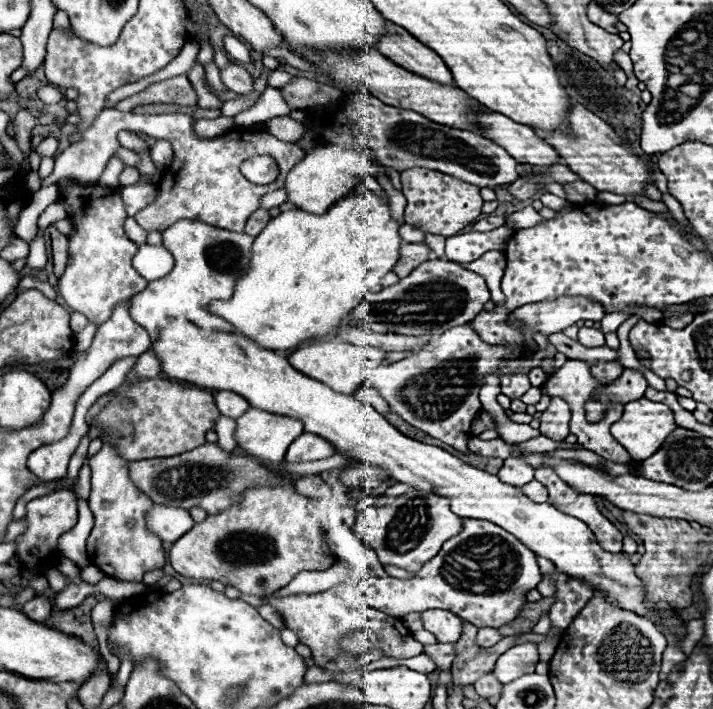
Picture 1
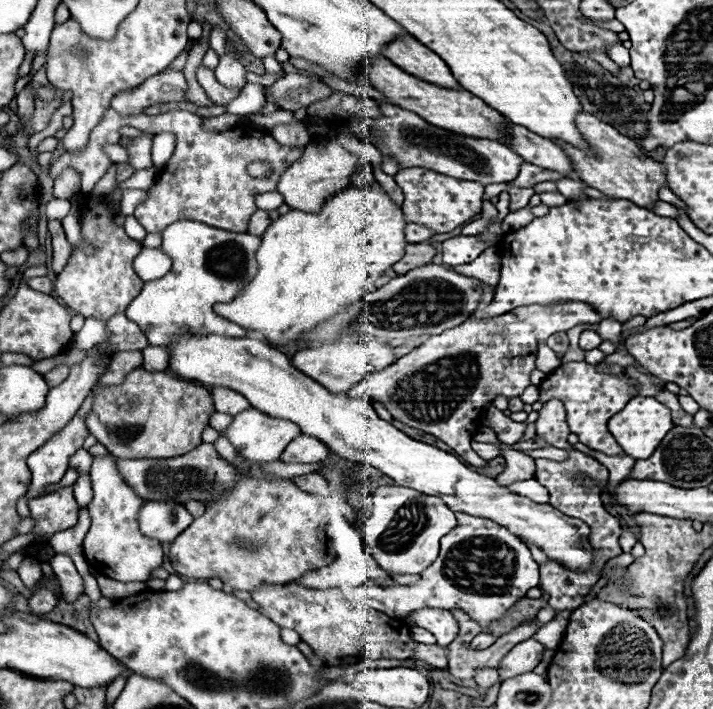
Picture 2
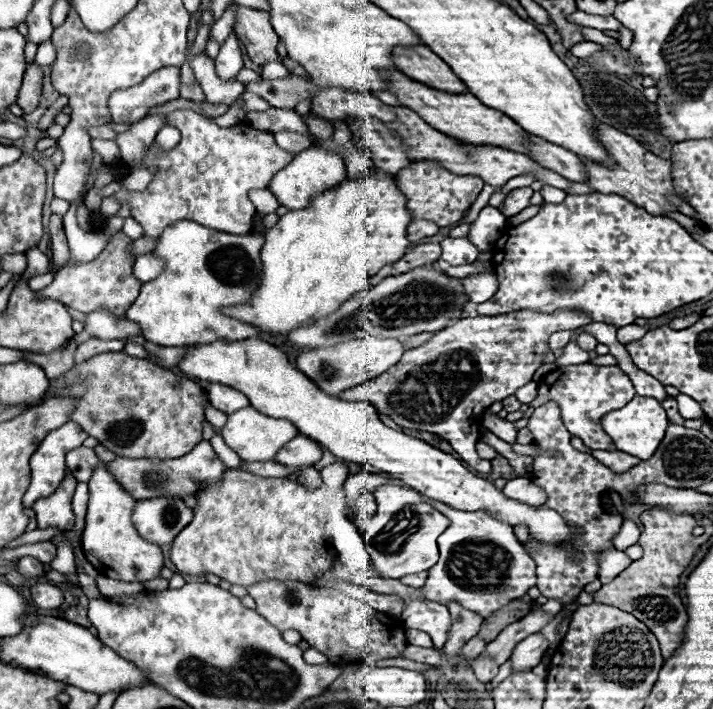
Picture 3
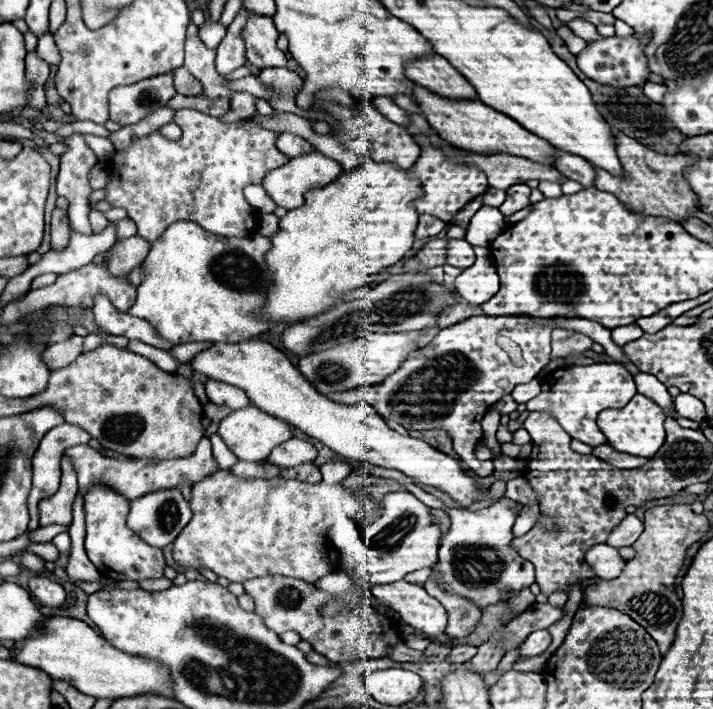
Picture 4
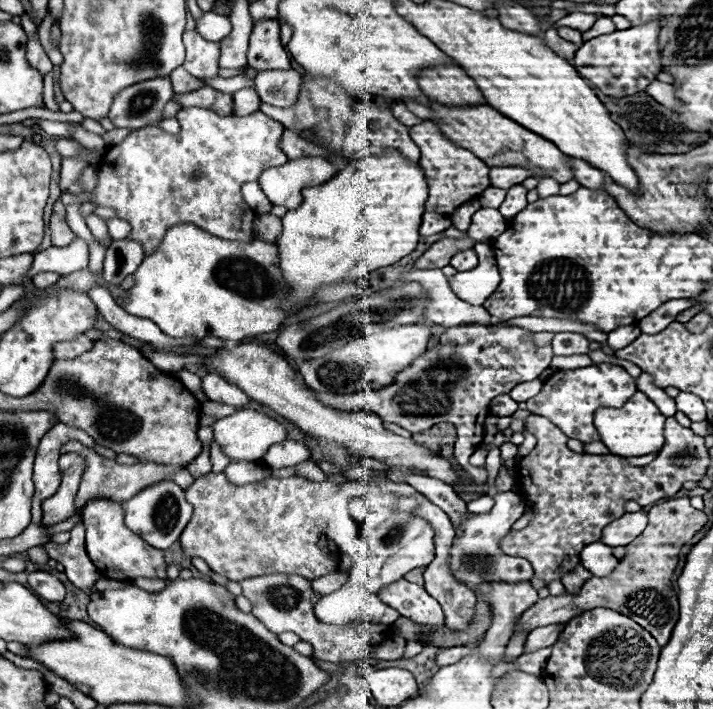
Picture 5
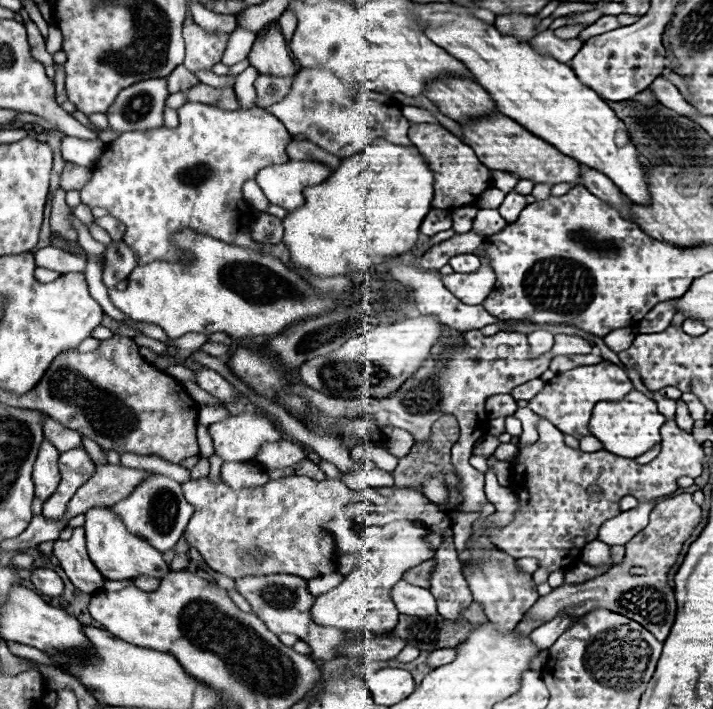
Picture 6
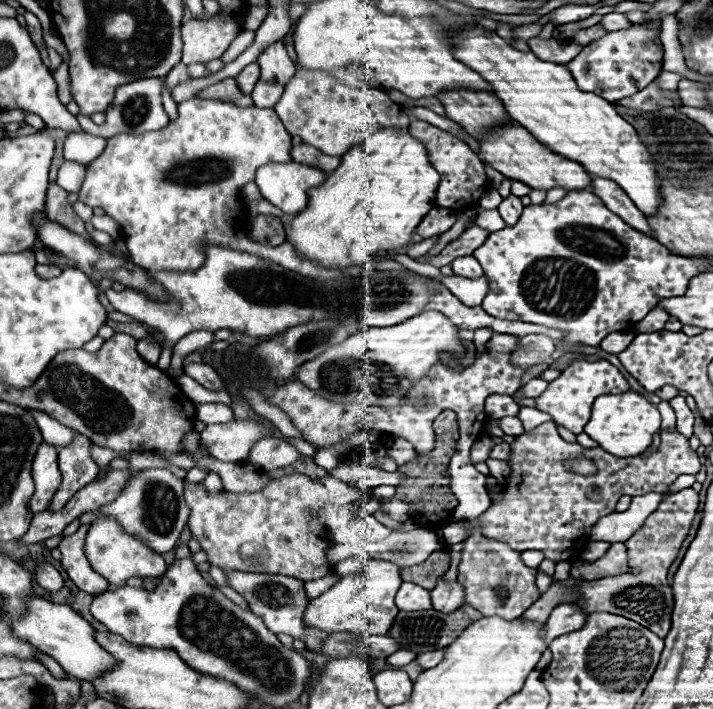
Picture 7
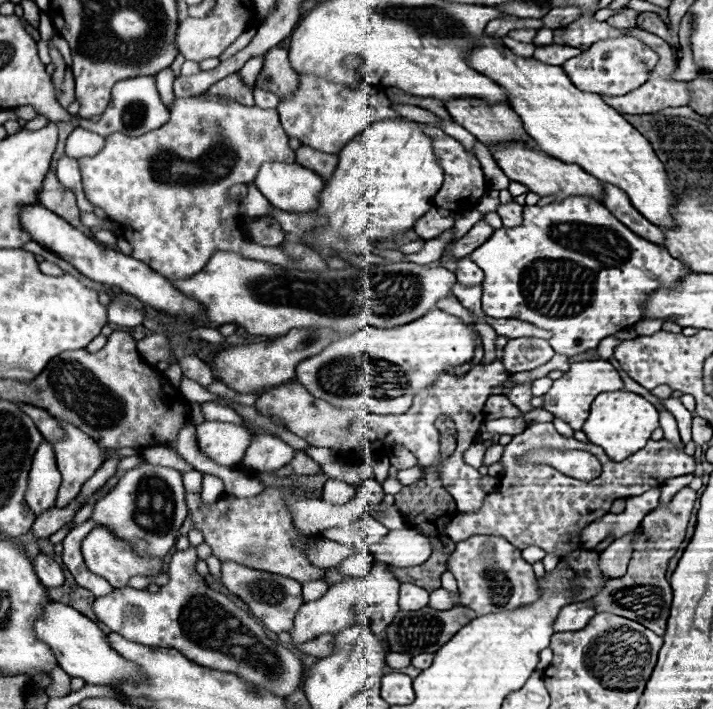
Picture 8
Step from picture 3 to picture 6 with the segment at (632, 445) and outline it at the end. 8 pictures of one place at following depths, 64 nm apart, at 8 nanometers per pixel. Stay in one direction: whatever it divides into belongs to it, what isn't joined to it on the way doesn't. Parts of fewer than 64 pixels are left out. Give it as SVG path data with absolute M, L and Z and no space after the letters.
M634 390L620 402L598 402L592 410L590 432L604 444L608 452L622 458L638 458L660 444L660 426L664 422L666 418L656 410L656 402Z

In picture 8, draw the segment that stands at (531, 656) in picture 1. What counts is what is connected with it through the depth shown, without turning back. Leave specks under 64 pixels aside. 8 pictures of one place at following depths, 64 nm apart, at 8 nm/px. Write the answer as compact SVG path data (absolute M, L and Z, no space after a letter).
M574 602L572 606L564 606L564 610L560 610L560 618L556 618L554 632L570 632L570 630L580 630L584 628L590 618L596 614L596 610L592 608L592 602Z

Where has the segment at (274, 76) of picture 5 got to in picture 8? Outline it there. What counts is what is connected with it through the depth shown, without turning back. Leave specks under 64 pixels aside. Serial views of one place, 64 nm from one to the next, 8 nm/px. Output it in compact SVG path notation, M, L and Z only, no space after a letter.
M256 86L254 88L254 102L260 108L276 108L278 102L280 102L280 98L276 94L272 94L270 90L262 90L262 88Z

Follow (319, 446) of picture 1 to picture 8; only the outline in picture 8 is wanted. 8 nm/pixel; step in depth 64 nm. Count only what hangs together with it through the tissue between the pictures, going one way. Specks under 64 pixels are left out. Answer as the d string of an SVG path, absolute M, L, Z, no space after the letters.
M256 434L242 458L242 466L256 472L274 472L294 458L294 448L270 434Z

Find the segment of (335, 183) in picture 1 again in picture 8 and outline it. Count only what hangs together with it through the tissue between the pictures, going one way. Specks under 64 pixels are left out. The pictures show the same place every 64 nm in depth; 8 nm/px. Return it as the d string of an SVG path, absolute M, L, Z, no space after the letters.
M266 162L258 170L254 184L272 206L296 212L312 212L324 188L324 180L316 172L296 162Z

